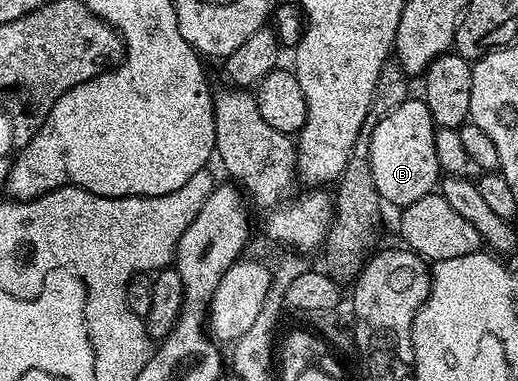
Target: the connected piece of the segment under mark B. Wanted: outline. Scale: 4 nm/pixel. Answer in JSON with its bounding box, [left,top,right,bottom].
[369,99,442,203]

